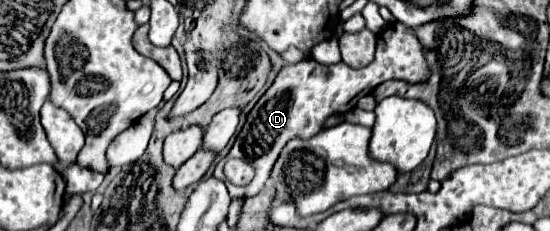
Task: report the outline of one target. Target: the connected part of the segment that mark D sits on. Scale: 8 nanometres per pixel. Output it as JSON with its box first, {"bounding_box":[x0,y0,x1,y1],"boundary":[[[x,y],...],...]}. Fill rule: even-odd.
{"bounding_box":[214,22,428,198],"boundary":[[[400,22],[386,26],[386,30],[378,34],[376,56],[364,68],[350,68],[344,62],[324,66],[324,64],[318,64],[314,58],[304,58],[296,64],[288,64],[276,74],[272,86],[260,96],[260,100],[248,112],[242,132],[236,136],[236,142],[230,148],[230,154],[222,162],[218,162],[214,176],[218,180],[224,180],[232,198],[254,196],[264,188],[272,166],[288,140],[310,138],[312,134],[316,134],[322,128],[322,122],[326,122],[328,116],[344,114],[344,112],[352,110],[356,106],[356,98],[370,94],[378,84],[386,82],[386,80],[422,82],[426,78],[428,78],[428,66],[426,66],[426,60],[422,54],[422,44]],[[230,158],[240,158],[254,168],[256,174],[250,184],[234,186],[232,182],[228,182],[222,168],[224,168],[224,162]]]}

